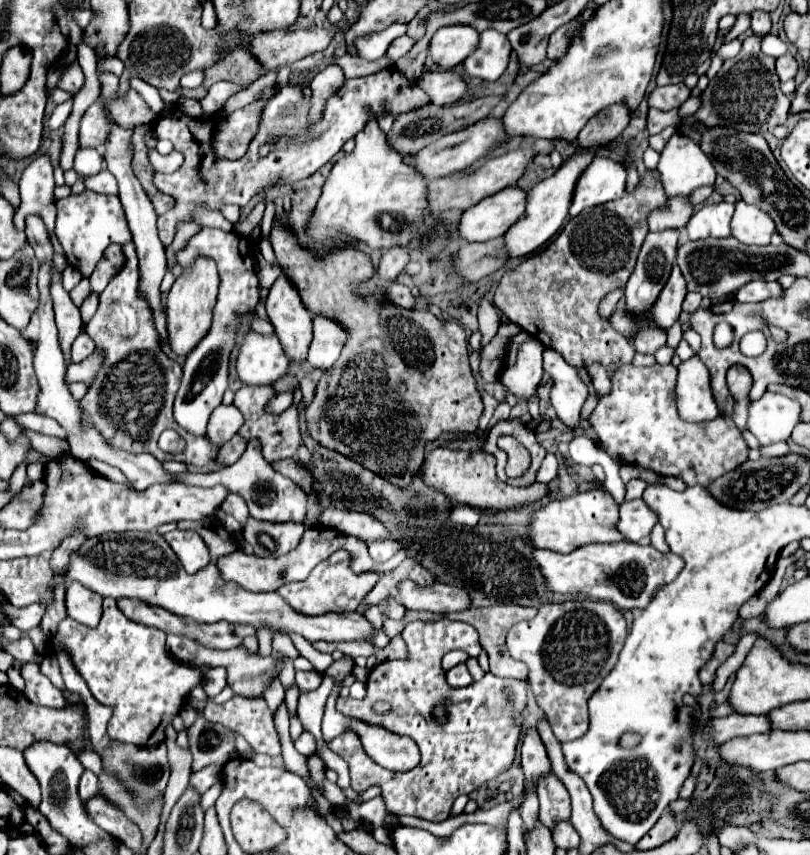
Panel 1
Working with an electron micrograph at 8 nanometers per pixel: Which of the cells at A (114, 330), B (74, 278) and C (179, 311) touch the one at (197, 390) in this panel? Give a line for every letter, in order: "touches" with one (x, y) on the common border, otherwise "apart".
A: touches (173, 401)
B: apart
C: touches (216, 298)

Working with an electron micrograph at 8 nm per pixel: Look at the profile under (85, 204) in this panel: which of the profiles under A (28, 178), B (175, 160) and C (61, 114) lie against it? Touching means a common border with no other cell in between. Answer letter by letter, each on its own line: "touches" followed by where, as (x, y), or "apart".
A: touches (55, 217)
B: apart
C: apart

